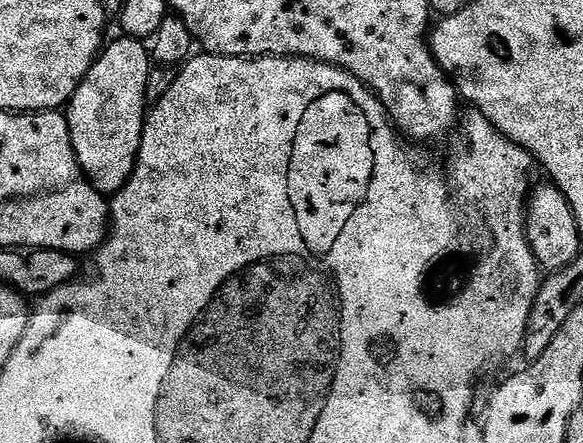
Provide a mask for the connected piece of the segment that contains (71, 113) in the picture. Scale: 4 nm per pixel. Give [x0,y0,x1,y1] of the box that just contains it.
[65,39,153,195]

